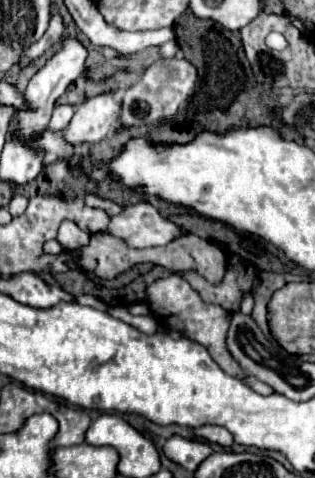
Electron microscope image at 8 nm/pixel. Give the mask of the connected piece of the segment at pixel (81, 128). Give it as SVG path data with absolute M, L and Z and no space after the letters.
M115 92L87 98L75 108L75 116L65 130L65 138L75 146L81 146L83 142L101 142L107 136L109 128L113 130L119 124L119 112L121 102L119 94Z

